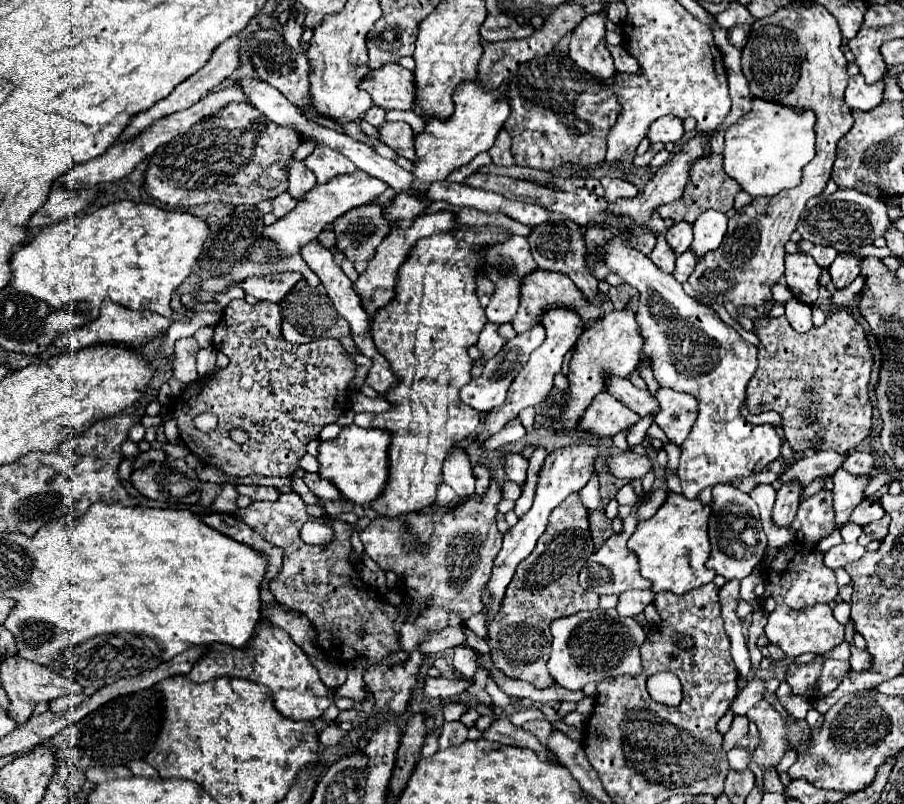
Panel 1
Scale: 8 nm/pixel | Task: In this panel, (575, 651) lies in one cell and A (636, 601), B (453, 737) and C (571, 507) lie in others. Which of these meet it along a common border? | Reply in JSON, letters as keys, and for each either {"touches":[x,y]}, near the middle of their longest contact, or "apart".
{"A":{"touches":[622,614]},"B":"apart","C":{"touches":[552,637]}}

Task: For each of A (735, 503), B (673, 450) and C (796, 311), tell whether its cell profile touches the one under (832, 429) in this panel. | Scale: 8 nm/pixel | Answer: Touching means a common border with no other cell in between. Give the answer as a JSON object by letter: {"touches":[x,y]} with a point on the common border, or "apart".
{"A":"apart","B":"apart","C":{"touches":[793,327]}}

